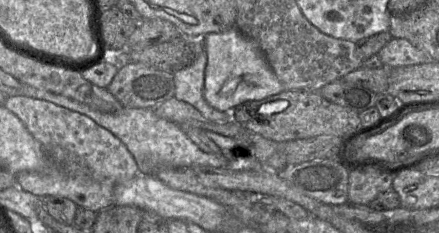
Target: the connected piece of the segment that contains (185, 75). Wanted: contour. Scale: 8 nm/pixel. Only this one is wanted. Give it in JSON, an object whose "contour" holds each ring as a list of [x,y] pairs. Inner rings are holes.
{"contour":[[[204,50],[189,67],[174,73],[174,97],[196,108],[207,120],[227,123],[232,120],[231,113],[214,109],[204,98],[206,64],[207,54]]]}

